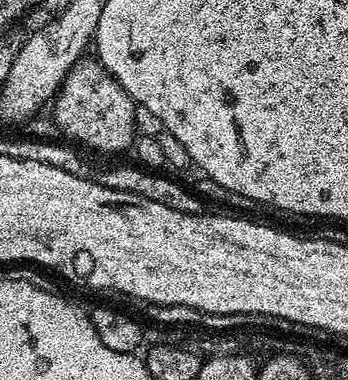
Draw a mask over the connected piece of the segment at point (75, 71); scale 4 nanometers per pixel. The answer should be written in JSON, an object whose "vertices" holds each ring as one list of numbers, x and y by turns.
{"vertices":[[80,59,75,62,62,82,61,88,57,90,55,100,51,105,51,108,53,107,53,121,70,137,66,137,70,142,76,143,78,146,86,145,86,147,81,146,86,150,98,149,101,153,121,153,128,145,130,148,134,144,135,134,138,132,138,130,136,131,138,106,131,99,131,95,127,95,121,82,114,79,100,61,87,60]]}

